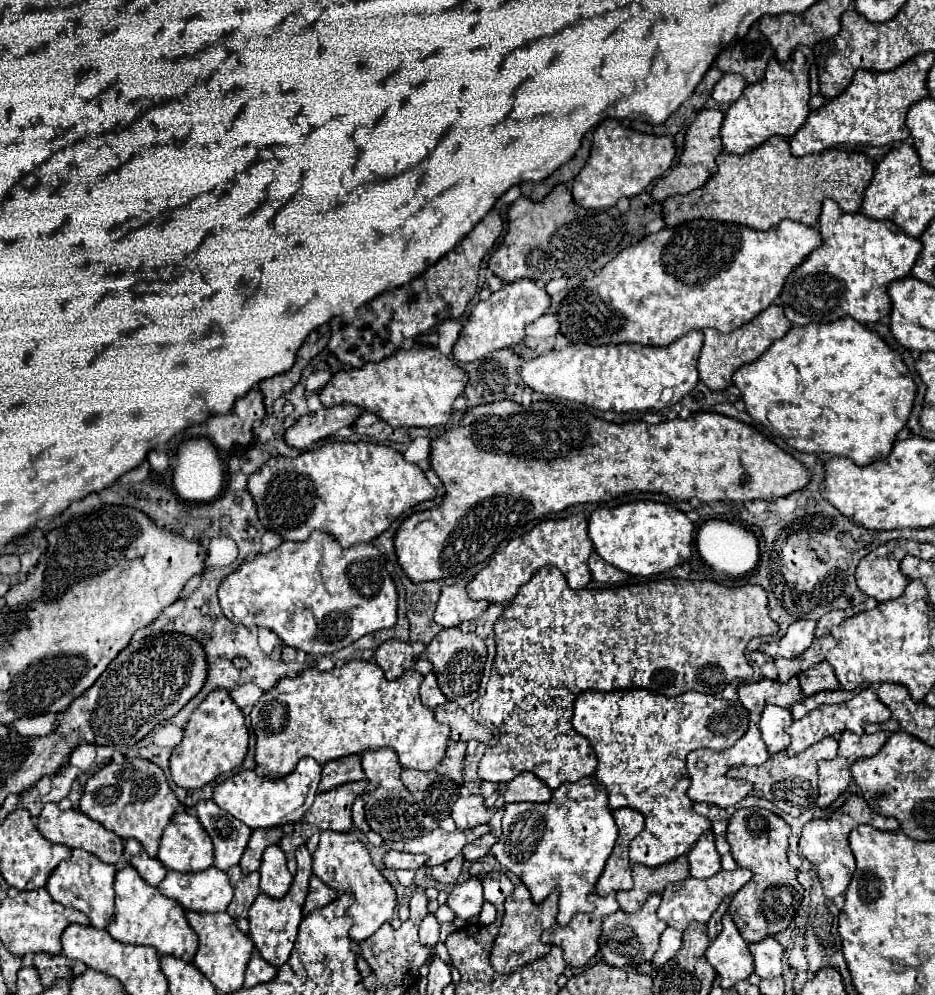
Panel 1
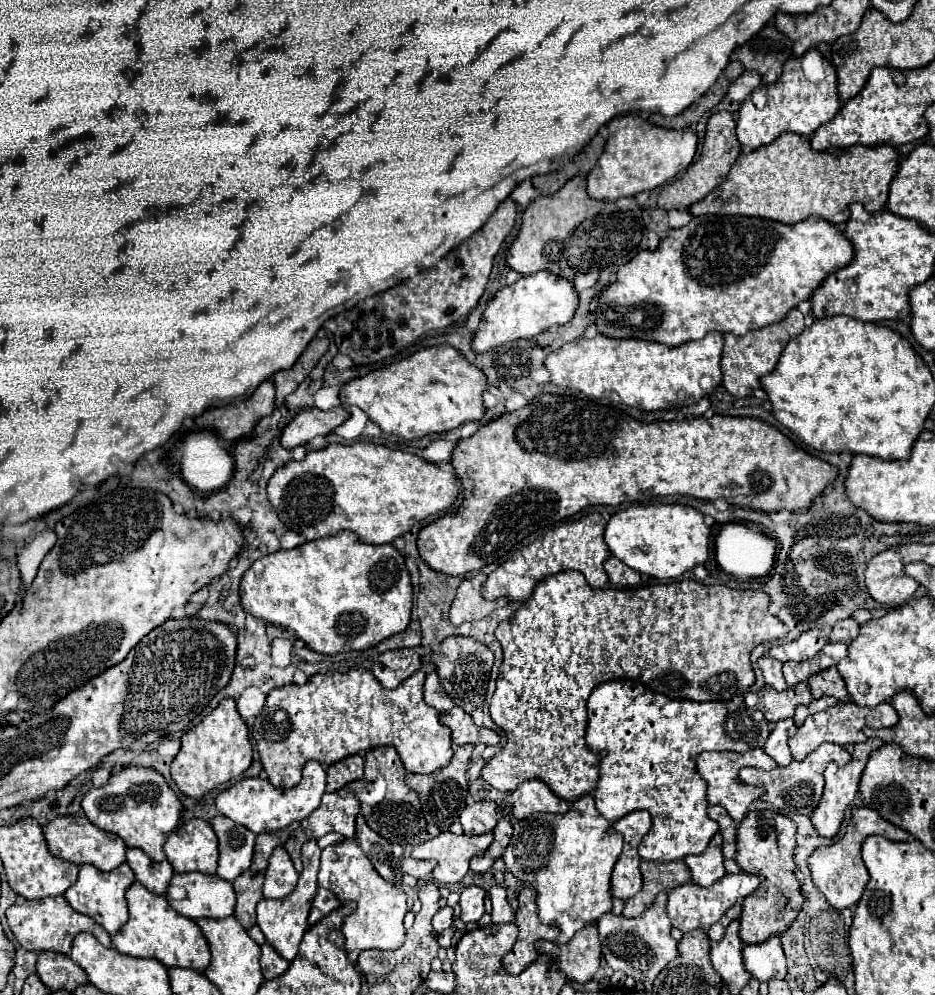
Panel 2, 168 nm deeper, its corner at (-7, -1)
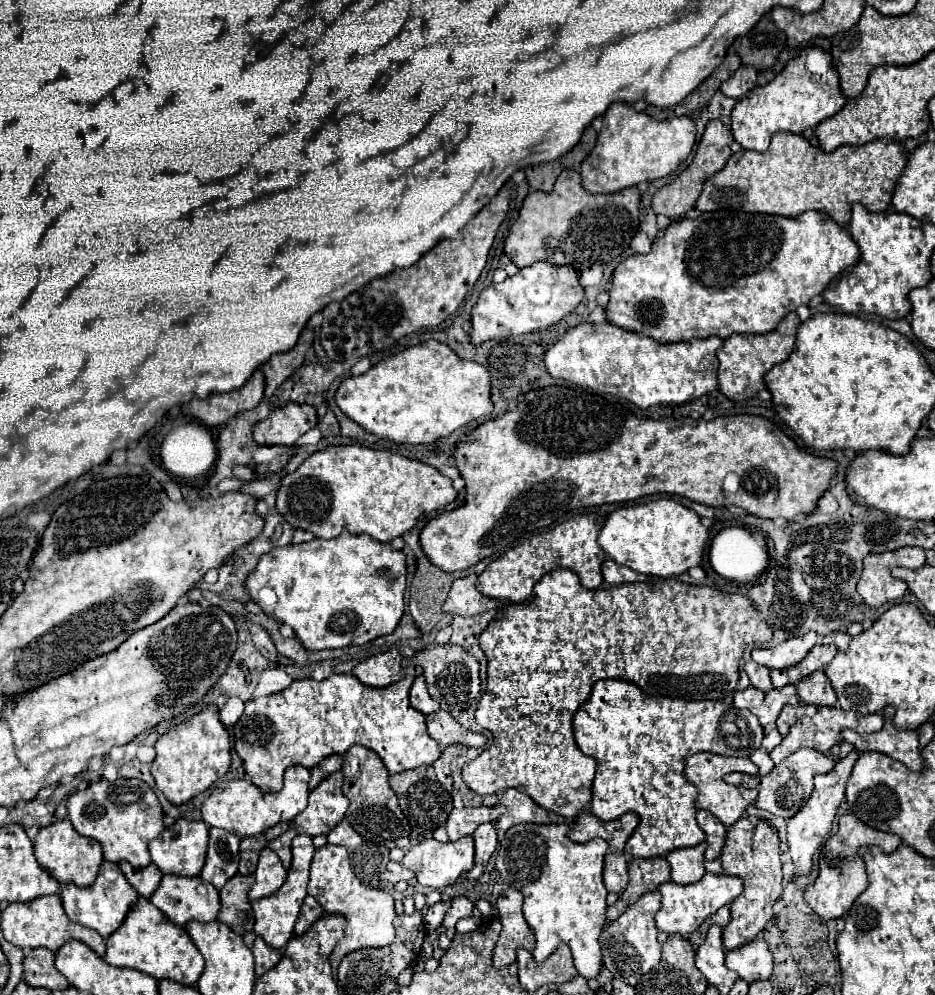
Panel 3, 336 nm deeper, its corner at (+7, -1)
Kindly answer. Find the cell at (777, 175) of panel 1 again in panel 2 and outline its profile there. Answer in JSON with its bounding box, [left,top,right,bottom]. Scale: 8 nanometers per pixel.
[688,133,898,227]

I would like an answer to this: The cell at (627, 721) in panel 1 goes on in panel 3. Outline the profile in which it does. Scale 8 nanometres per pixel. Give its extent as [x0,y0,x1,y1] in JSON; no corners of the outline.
[574,679,764,857]

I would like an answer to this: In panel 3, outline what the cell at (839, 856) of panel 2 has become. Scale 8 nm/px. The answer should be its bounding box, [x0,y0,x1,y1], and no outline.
[804,815,902,921]

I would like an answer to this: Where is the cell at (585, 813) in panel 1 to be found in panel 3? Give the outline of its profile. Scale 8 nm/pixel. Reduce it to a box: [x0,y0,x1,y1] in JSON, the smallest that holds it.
[496,825,608,979]

